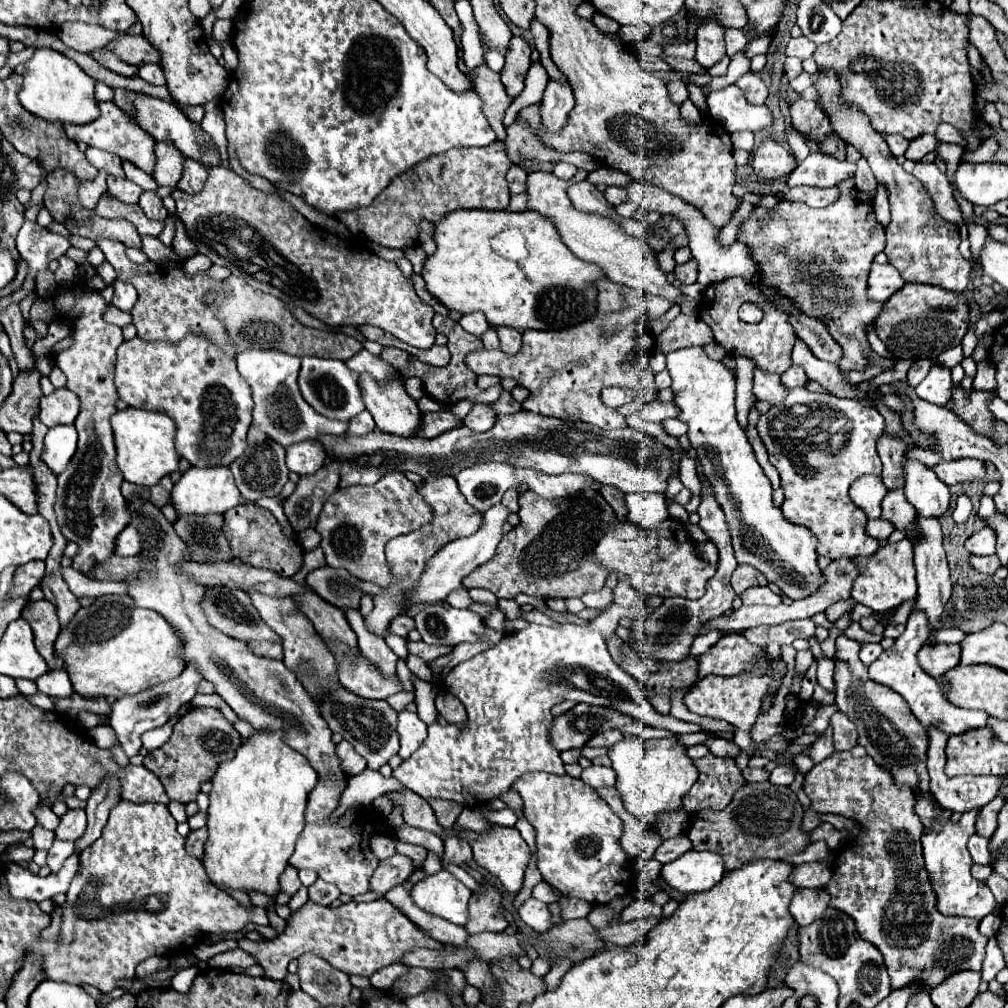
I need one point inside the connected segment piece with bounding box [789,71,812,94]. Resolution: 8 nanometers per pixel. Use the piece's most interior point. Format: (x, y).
(802, 82)

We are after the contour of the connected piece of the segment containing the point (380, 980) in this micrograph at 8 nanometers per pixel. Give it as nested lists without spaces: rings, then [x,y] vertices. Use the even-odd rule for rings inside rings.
[[[399,963],[389,965],[389,967],[385,967],[385,969],[379,969],[377,973],[371,975],[371,985],[373,985],[373,987],[381,987],[381,989],[387,991],[387,989],[393,985],[393,981],[395,981],[403,971],[405,971],[405,967],[399,965]]]

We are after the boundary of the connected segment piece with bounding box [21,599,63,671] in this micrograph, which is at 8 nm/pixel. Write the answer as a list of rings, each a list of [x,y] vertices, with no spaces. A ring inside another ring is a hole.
[[[47,599],[41,601],[29,601],[21,613],[21,617],[31,625],[35,635],[35,647],[39,655],[47,661],[49,671],[63,669],[63,659],[55,653],[55,641],[59,637],[59,621],[57,621],[57,609]]]

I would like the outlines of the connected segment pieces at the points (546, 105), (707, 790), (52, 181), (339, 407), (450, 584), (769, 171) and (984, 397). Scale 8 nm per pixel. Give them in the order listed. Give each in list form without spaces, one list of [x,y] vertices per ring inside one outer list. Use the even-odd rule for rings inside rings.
[[[549,81],[541,101],[541,125],[547,133],[557,133],[567,125],[567,117],[573,109],[573,91],[569,83]]]
[[[709,753],[693,763],[699,769],[699,779],[683,797],[685,811],[697,813],[701,809],[725,809],[733,793],[745,783],[735,761]]]
[[[55,169],[51,173],[47,173],[47,191],[45,191],[45,201],[43,205],[49,209],[51,217],[59,223],[63,223],[71,235],[81,235],[81,237],[87,237],[87,239],[115,239],[115,241],[121,241],[125,243],[127,247],[141,247],[141,237],[139,233],[135,231],[135,225],[133,223],[127,223],[127,219],[103,219],[99,215],[95,215],[93,209],[85,209],[79,201],[79,185],[81,181],[75,179],[75,175],[71,175],[69,171],[65,169]]]
[[[303,357],[301,371],[299,371],[299,389],[303,399],[321,415],[329,419],[351,419],[355,413],[363,411],[365,405],[361,401],[361,389],[357,385],[359,375],[355,371],[349,371],[343,361],[335,359],[319,359],[319,357]],[[327,395],[331,395],[331,401],[327,405]],[[339,395],[343,395],[343,401],[339,401]]]
[[[503,503],[493,505],[485,515],[483,515],[483,525],[479,527],[479,531],[471,537],[463,537],[463,539],[455,539],[455,543],[447,543],[447,547],[443,547],[439,553],[435,553],[435,557],[431,559],[431,563],[427,563],[421,581],[417,583],[415,591],[409,597],[409,605],[411,603],[437,603],[437,601],[445,601],[445,597],[453,591],[463,587],[461,581],[463,577],[467,577],[475,567],[487,563],[493,559],[497,545],[501,543],[505,531],[505,523],[507,517],[511,515],[511,509],[505,507]]]
[[[767,137],[753,151],[753,163],[751,165],[761,179],[775,181],[775,179],[787,177],[797,167],[797,161],[779,141]]]
[[[961,385],[951,387],[949,409],[965,421],[975,433],[991,437],[995,433],[995,415],[989,411],[989,401],[995,397],[993,391],[963,389]]]

